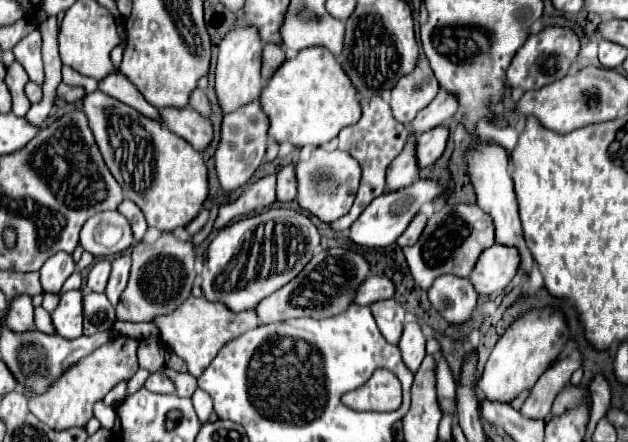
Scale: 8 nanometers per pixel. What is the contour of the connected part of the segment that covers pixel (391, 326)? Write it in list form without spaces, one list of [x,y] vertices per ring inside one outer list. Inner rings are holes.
[[[381,300],[371,304],[371,312],[375,322],[389,344],[399,344],[403,326],[405,326],[405,310],[397,300]]]

